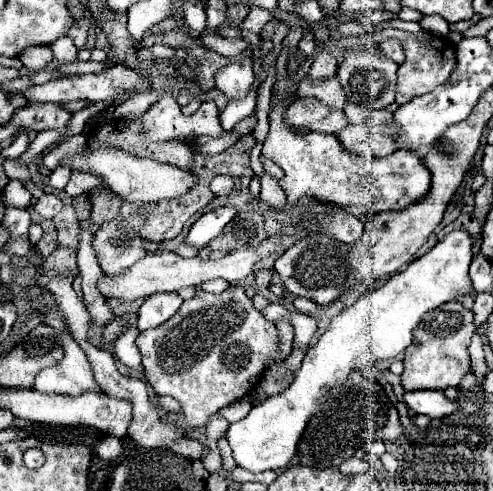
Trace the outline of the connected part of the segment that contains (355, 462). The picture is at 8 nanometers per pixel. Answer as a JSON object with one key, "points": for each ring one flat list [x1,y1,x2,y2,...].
{"points":[[348,458,344,460,344,464,340,464,340,472,342,474,364,474,368,472,368,462,360,460,360,458]]}

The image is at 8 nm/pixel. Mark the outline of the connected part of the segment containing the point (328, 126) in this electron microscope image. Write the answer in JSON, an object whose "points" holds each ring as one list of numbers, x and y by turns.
{"points":[[298,98,284,112,284,124,288,128,306,128,324,134,336,134,348,124,348,120,342,110,328,108,316,98]]}

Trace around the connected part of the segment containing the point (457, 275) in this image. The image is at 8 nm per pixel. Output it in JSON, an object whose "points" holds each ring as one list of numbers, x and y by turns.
{"points":[[452,230,432,250,410,262,404,272,390,276,384,286,364,294,332,318,328,330,306,352,294,382,284,392,254,404,244,420,230,424,226,438,238,466,250,472,278,472,286,468,298,452,298,442,310,418,326,408,326,400,332,396,332,390,344,384,352,370,362,370,380,360,396,358,408,348,408,344,412,344,412,330,422,314,438,308,458,294,472,294,474,288,468,274,472,262,470,248,470,234,466,230]]}

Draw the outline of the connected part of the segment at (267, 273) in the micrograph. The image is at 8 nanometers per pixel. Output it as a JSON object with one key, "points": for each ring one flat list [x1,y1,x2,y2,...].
{"points":[[268,268,254,274,254,284,258,290,266,290,270,286,270,280,272,280,272,270,268,270]]}

